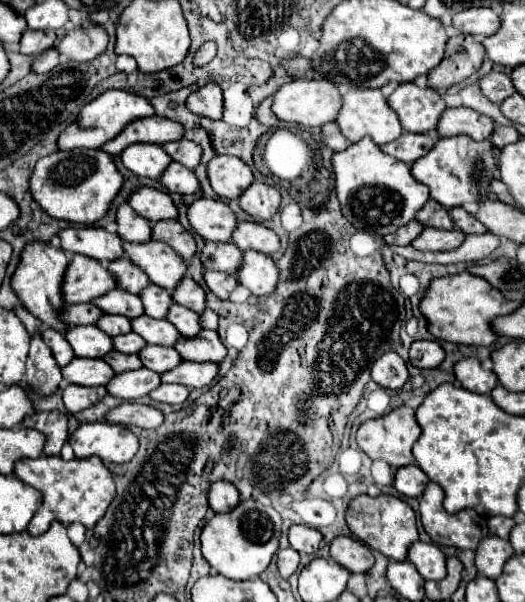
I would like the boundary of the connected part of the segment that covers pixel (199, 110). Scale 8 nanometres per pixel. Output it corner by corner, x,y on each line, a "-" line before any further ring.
204,85
198,87
186,99
186,109
200,117
208,119
222,119
222,89
218,85

